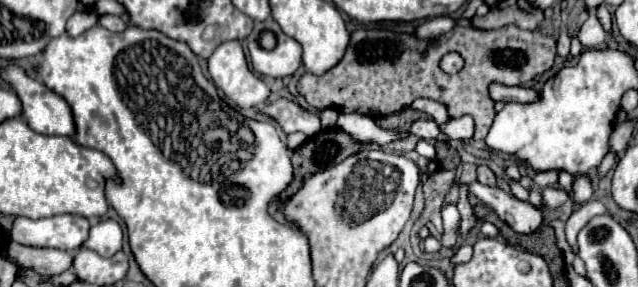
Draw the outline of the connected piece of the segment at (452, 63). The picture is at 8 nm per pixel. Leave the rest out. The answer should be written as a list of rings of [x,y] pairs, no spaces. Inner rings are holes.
[[[447,52],[443,58],[441,58],[441,70],[447,72],[447,74],[455,74],[463,68],[463,58],[461,54],[457,52]]]

